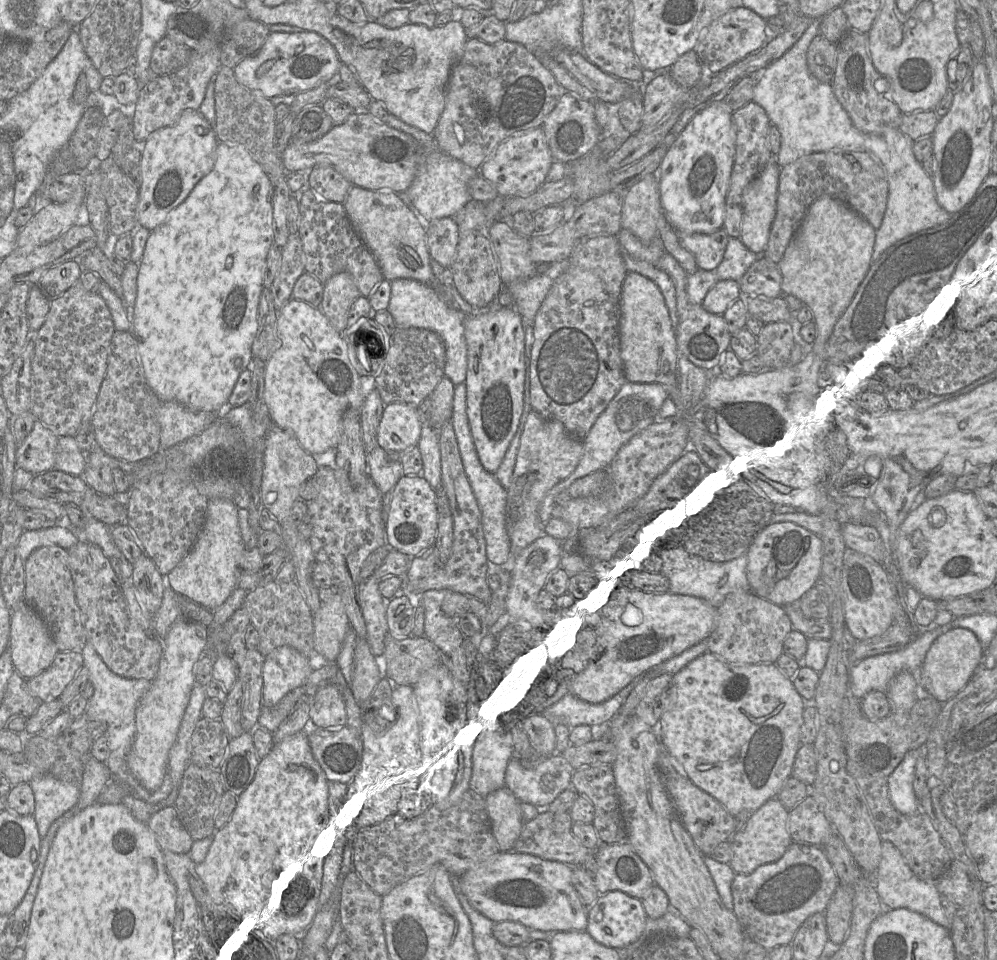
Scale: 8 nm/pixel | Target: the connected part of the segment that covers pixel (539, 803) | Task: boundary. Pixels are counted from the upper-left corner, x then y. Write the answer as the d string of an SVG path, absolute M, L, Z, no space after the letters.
M555 724L555 752L550 756L540 759L537 765L525 768L513 756L508 760L505 770L505 787L521 802L521 813L524 822L534 818L539 809L546 808L559 793L571 787L571 776L573 770L562 756L569 743L570 728L563 724Z

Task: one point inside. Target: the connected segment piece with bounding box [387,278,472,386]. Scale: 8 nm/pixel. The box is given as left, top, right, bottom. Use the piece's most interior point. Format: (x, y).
(412, 304)

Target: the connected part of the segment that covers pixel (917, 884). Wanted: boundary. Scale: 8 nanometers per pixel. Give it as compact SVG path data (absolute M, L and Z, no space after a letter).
M882 841L881 861L875 873L875 877L872 877L872 879L883 906L886 907L886 909L907 908L926 916L945 928L951 928L951 924L945 915L941 902L941 894L937 889L936 883L919 879L893 843Z

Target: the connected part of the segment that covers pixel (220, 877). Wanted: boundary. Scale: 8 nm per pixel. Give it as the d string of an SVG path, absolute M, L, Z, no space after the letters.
M307 729L275 743L270 753L260 760L254 780L248 788L238 797L238 805L229 823L221 830L215 831L214 840L211 844L205 860L195 866L195 873L202 881L207 894L217 905L223 907L227 912L235 914L245 920L261 934L276 939L283 933L301 935L312 923L319 909L319 896L321 883L326 862L327 838L330 827L330 800L328 779L326 774L314 758L308 737Z

